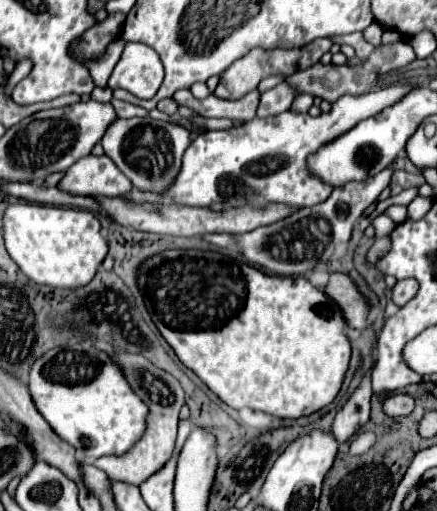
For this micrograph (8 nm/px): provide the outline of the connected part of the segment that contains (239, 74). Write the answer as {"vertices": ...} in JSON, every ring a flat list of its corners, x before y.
{"vertices":[[319,39,319,41,313,41,305,47,299,47,299,49,251,49,245,57,237,59,223,75,221,75,221,81,217,85,217,89,213,91,215,97,219,99,241,99,243,95,247,95,249,91,257,89,259,81,265,79,265,77,271,77,271,75,293,75,295,71,301,71,301,69,307,69,311,65,315,65,323,53,327,53,331,49,331,39]]}

